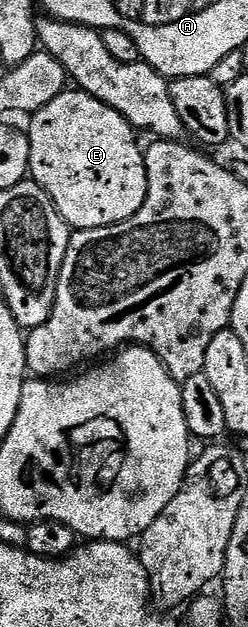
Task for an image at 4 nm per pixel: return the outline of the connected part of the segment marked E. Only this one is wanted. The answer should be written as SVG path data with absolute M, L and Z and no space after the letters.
M66 91L51 99L47 107L32 114L28 121L27 132L33 144L33 159L29 162L32 180L47 191L61 218L74 230L117 225L134 217L143 207L147 199L145 155L142 146L137 146L138 134L119 111L86 93Z

